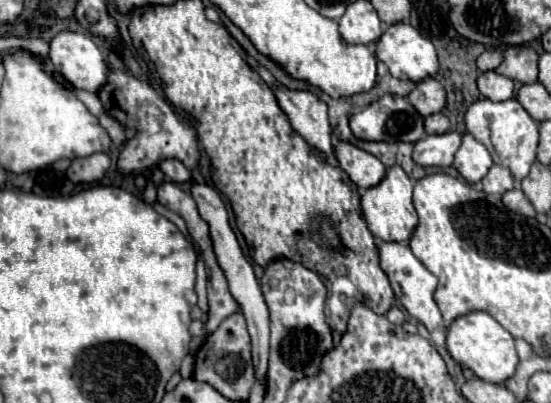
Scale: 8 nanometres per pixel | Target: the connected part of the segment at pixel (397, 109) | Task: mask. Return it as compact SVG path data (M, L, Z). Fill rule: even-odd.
M386 94L380 100L372 102L364 110L350 116L350 130L358 140L370 142L416 142L424 136L424 118L416 108L402 96Z

